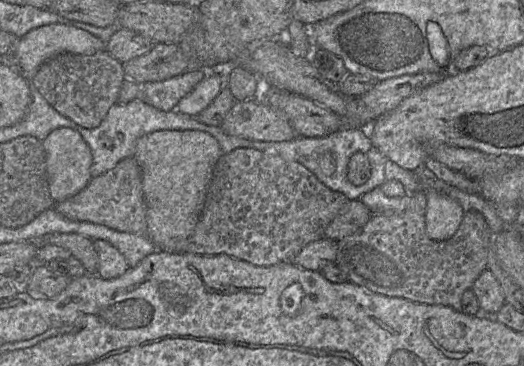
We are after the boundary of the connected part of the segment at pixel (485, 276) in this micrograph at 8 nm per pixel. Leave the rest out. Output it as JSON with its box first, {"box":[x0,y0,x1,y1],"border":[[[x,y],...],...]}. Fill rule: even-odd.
{"box":[471,269,506,317],"border":[[[486,269],[471,287],[480,306],[480,314],[494,317],[506,303],[504,292],[493,273]]]}

